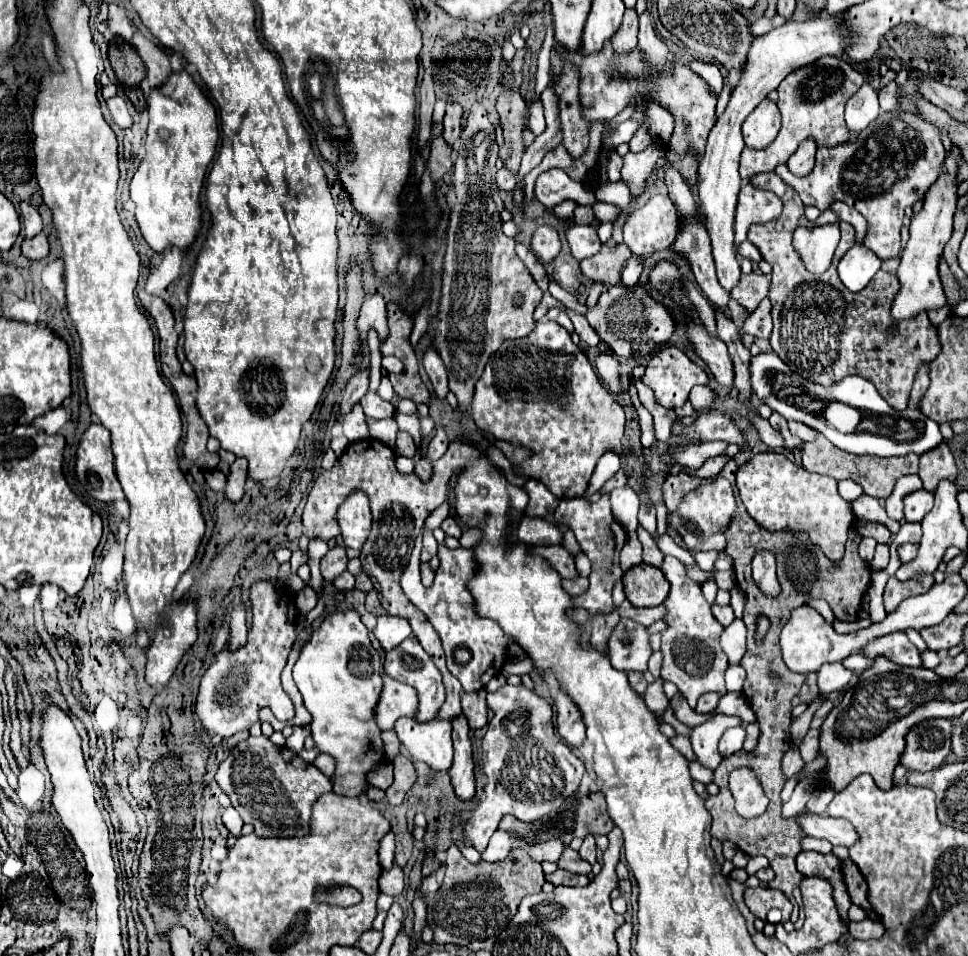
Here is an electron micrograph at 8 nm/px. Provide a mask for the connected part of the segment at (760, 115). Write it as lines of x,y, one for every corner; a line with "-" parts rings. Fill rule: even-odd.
764,99
742,123
742,137
748,147
764,149
780,131
780,111
774,101

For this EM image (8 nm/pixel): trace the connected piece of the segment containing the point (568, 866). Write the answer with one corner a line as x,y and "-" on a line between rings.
566,847
566,851
562,853
562,859
558,861
558,867
560,869
566,869
570,873
584,873
584,875
588,875
592,871
592,865
588,861
584,861
578,855
578,851
574,851
570,847

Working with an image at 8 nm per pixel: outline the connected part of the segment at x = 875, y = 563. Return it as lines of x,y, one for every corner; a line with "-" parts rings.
878,543
874,559
870,561
870,569
878,571
880,567
886,567
888,561
890,561
890,545
888,543

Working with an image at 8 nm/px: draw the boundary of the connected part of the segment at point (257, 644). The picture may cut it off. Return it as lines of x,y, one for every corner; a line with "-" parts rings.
272,581
256,583
250,589
252,603
252,629
248,631
248,643
236,651
220,651
216,661
208,667
200,681
196,697
196,715
202,727
210,735
228,739
258,721
258,711
270,707
280,721
294,717
294,705
280,687
280,673
286,665
288,653
294,645
294,619
296,607
288,595
276,595

